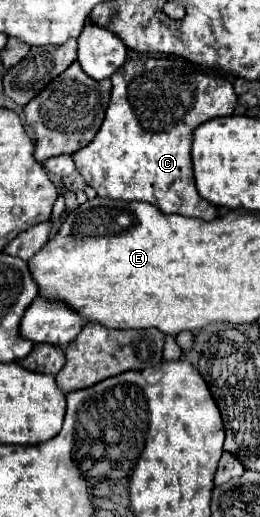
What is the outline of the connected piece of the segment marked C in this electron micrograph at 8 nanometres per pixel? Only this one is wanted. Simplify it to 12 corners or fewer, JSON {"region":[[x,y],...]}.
{"region":[[133,58],[73,154],[101,198],[213,220],[193,188],[195,126],[233,84],[179,58]]}

